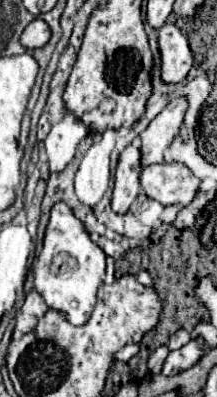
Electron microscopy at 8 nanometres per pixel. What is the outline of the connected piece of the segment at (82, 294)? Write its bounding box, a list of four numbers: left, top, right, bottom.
[33,203,105,325]

